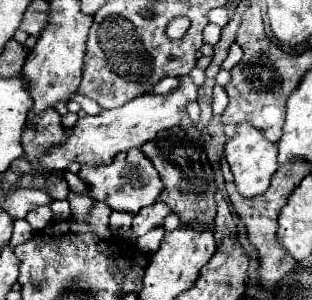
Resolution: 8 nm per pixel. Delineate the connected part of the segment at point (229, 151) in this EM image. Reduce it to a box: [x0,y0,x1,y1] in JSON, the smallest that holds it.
[225,122,279,196]

